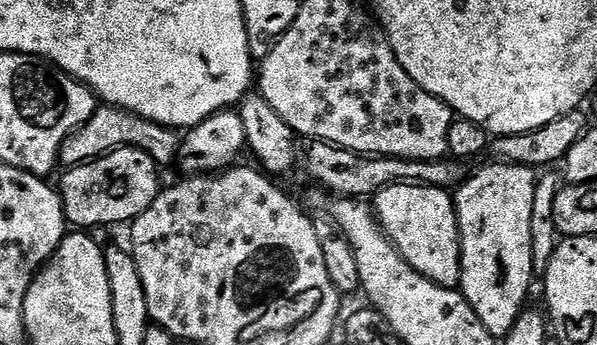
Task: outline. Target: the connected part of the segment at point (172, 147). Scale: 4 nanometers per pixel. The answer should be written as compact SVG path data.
M104 104L97 107L96 113L81 128L73 130L66 142L62 142L58 164L61 169L67 170L76 168L79 164L87 164L90 160L97 160L99 156L104 156L116 148L137 148L150 154L157 166L175 165L180 154L181 139L181 133L177 129L150 122L138 114L127 112L125 108Z

